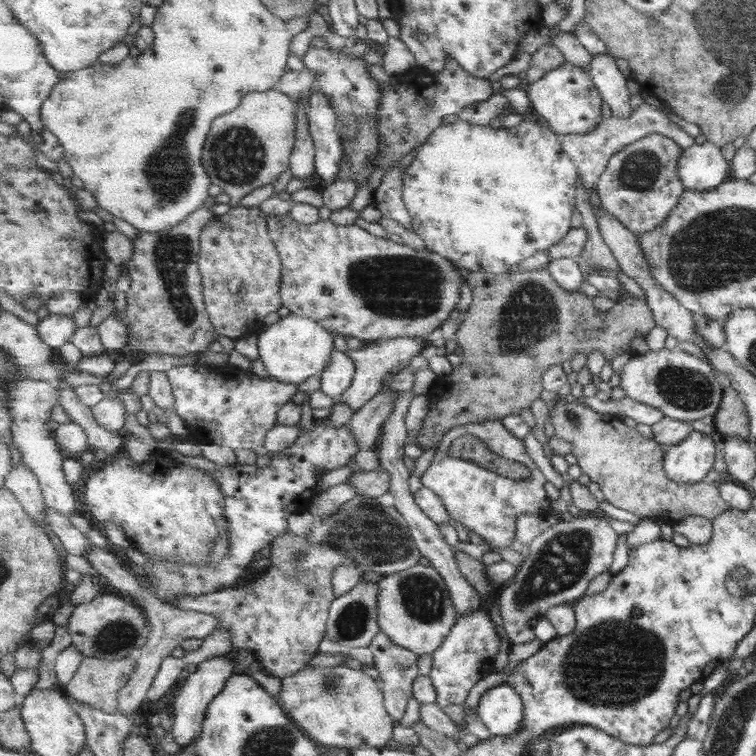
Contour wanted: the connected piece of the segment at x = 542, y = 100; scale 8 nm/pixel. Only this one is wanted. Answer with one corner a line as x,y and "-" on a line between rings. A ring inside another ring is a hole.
566,61
559,69
551,70
528,88
533,115
542,117
557,134
591,134
604,120
602,94
590,75
589,67
577,67

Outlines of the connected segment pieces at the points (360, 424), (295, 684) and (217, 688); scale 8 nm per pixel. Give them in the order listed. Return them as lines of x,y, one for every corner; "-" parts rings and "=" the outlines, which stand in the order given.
393,390
375,395
365,407
348,422
352,434
358,438
360,450
374,450
382,436
382,426
391,416
394,402
401,391
=
344,664
339,666
307,666
298,673
285,677
279,696
279,704
294,723
313,741
325,746
337,748
382,748
394,738
396,720
386,709
385,695
382,693
378,678
373,679
361,669
349,668
=
232,654
210,658
192,668
185,682
179,685
175,694
172,715
174,723
171,732
181,749
191,746
192,742
199,740
199,735
203,732
203,721
206,720
206,712
211,701
226,688
226,682
239,670
236,660
237,657

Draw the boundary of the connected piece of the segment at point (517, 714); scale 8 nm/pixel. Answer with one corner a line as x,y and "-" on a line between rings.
502,684
483,694
478,715
493,735
512,737
522,729
525,710
522,694
514,687

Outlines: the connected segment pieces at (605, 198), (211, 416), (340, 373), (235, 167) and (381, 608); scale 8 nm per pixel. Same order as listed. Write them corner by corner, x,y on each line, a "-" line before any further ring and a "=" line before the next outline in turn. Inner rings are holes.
651,133
611,157
598,182
601,204
636,235
651,232
665,220
685,192
677,176
677,157
682,147
661,134
=
182,365
167,371
176,398
176,412
185,423
188,434
197,439
199,444
218,444
233,450
255,450
266,446
267,433
278,424
278,412
289,403
291,396
297,394
297,385
281,382
271,376
260,377
251,370
236,372
229,367
214,368
205,365
=
335,348
329,366
320,376
319,390
335,400
352,385
355,373
355,361
346,352
=
277,89
250,92
242,98
241,104
232,110
231,114
221,116
213,122
213,130
206,140
207,150
203,152
203,166
207,166
207,174
210,174
212,184
221,187
223,192
233,198
231,206
239,205
239,200
243,200
255,188
261,188
271,182
275,184
279,176
290,168
290,158
298,139
298,106
297,99
=
418,564
403,572
384,575
377,584
380,590
377,597
380,629
395,644
419,656
433,655
439,650
458,621
451,593
440,572
432,565

